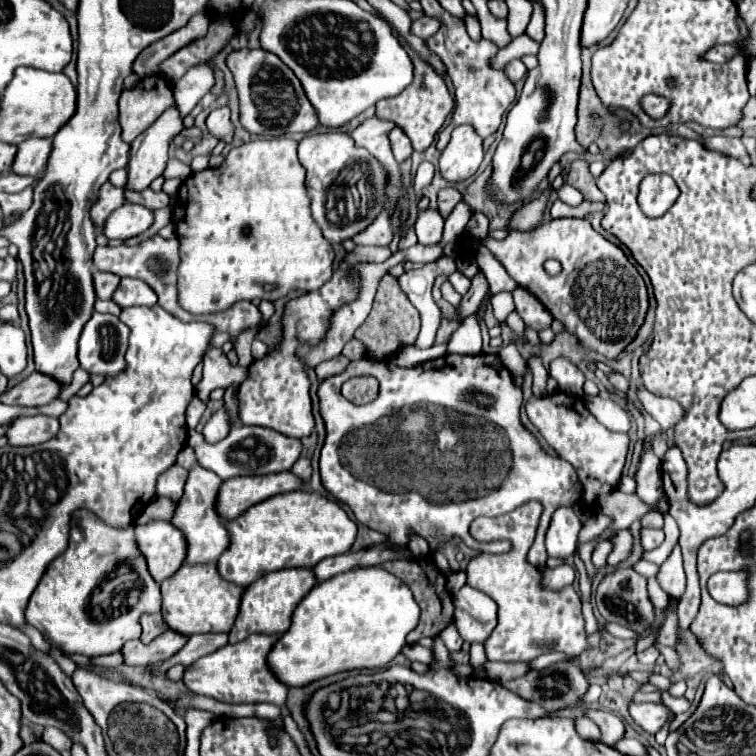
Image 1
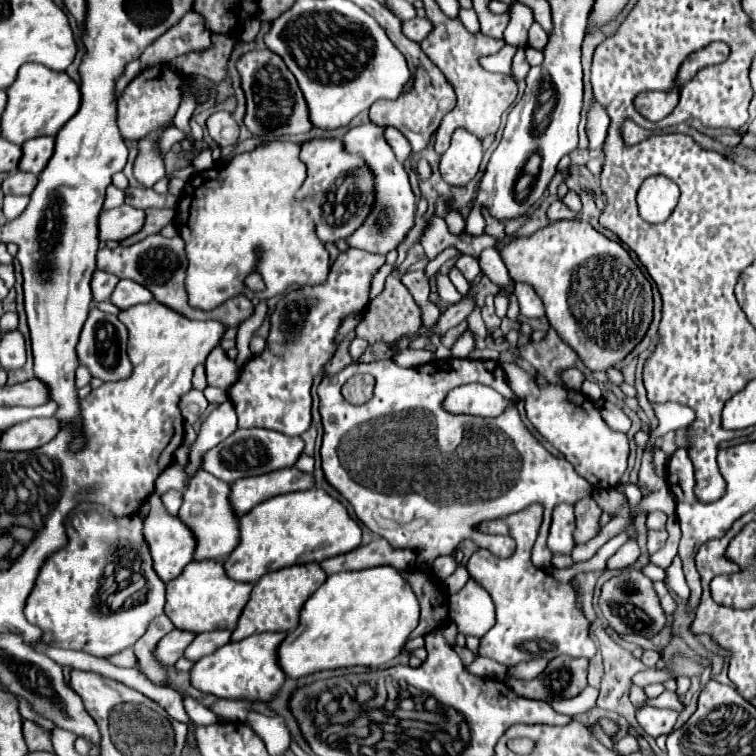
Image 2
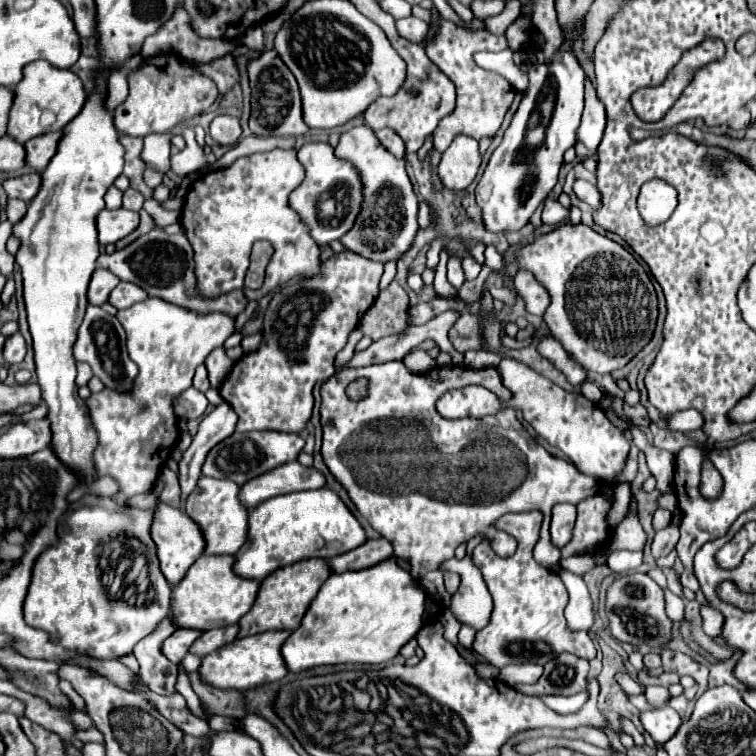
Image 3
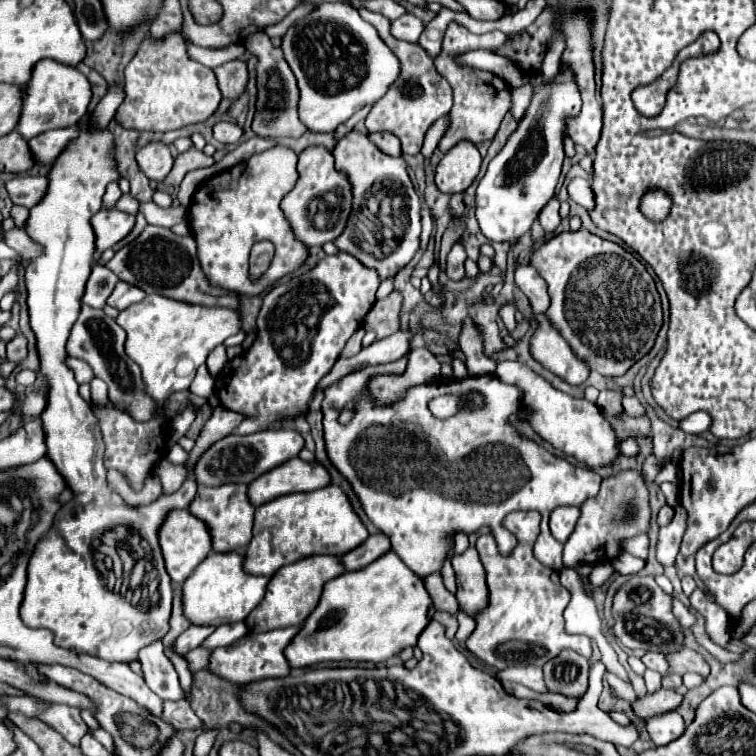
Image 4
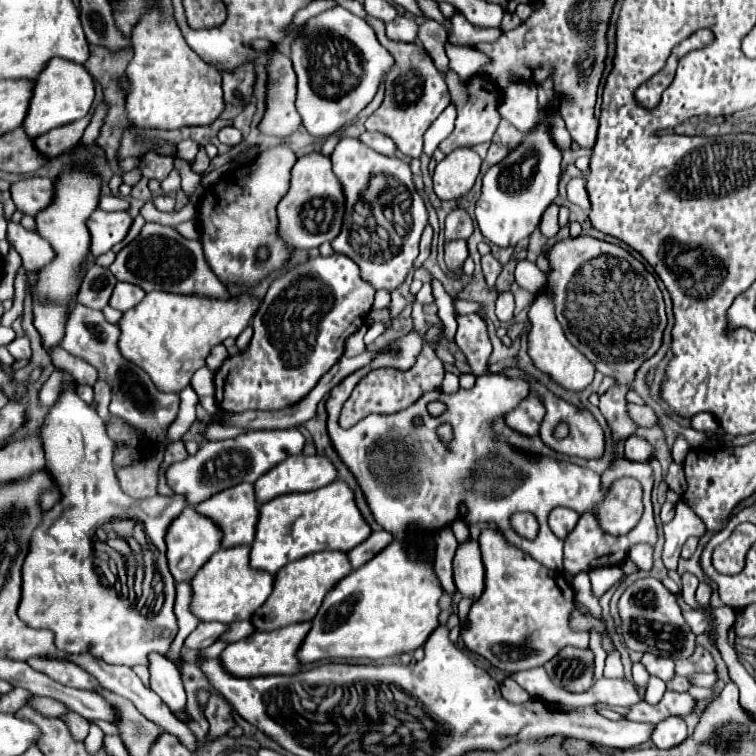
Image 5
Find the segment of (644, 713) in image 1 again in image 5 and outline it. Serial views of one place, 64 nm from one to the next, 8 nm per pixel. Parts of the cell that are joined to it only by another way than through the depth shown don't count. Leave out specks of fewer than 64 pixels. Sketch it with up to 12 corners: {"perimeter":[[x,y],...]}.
{"perimeter":[[666,718],[656,724],[652,742],[670,750],[686,740],[686,722]]}

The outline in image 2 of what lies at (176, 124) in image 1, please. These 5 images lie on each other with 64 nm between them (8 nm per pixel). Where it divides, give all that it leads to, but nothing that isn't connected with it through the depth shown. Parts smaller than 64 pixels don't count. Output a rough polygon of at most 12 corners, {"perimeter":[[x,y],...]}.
{"perimeter":[[162,130],[138,142],[140,154],[134,176],[152,188],[166,176],[164,160],[156,152]]}

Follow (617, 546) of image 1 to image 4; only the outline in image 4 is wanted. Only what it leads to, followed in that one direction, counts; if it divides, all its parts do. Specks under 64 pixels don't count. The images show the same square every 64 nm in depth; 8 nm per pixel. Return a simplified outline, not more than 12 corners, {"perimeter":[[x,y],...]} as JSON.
{"perimeter":[[622,552],[612,566],[618,574],[638,574],[644,568],[640,558]]}

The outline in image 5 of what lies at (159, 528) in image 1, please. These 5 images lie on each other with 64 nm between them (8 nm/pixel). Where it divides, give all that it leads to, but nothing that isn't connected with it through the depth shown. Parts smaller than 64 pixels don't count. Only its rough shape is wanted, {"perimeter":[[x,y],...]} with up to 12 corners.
{"perimeter":[[184,508],[168,528],[166,554],[176,582],[222,548],[216,522]]}

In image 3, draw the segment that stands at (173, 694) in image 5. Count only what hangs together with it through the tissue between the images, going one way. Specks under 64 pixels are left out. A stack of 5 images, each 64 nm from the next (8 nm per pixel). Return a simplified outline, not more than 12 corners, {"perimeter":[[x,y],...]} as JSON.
{"perimeter":[[168,618],[136,644],[140,678],[154,694],[176,692],[176,664],[162,654]]}

